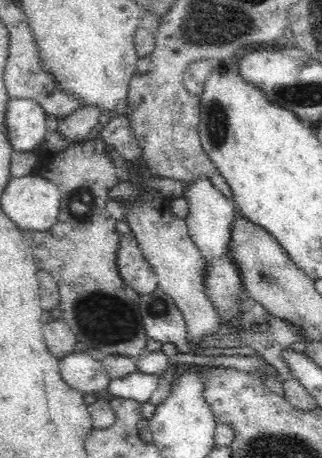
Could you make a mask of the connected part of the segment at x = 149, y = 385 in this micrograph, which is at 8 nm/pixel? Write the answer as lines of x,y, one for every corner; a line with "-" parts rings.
132,373
122,379
110,381
108,383
108,395
110,397
120,397
128,401
136,401
140,405
148,403
152,393
158,389
158,379
160,375
146,375
146,373

